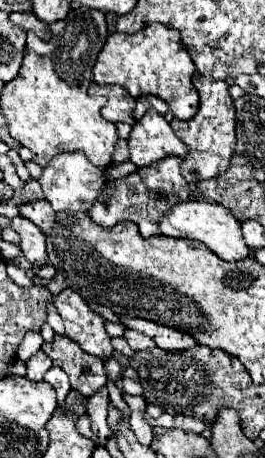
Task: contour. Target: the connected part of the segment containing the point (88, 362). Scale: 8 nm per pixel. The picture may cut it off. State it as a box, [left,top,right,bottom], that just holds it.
[41,335,105,397]

